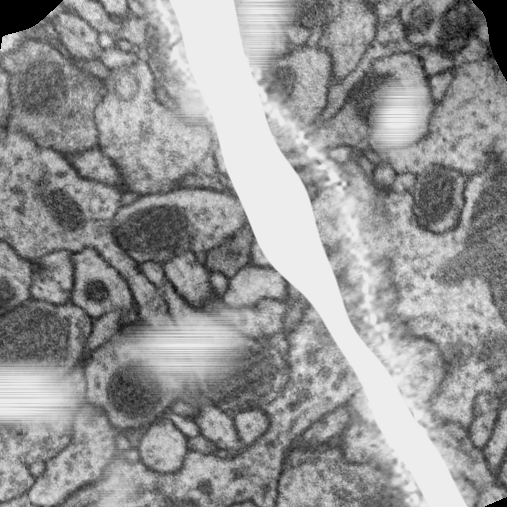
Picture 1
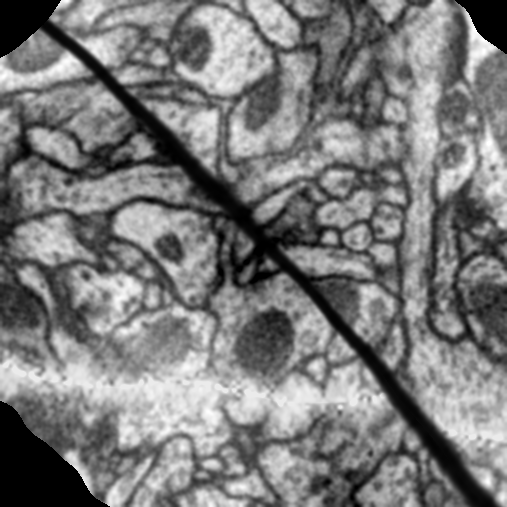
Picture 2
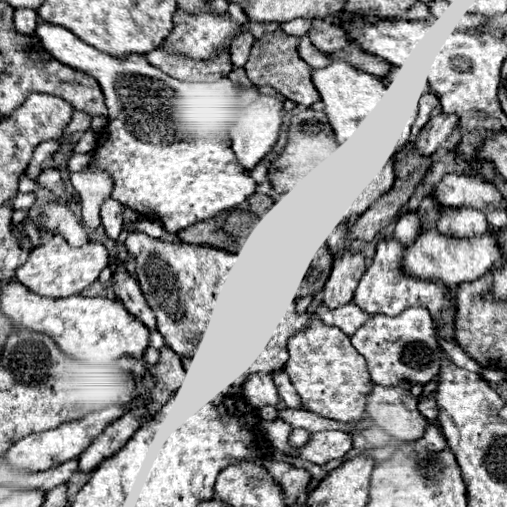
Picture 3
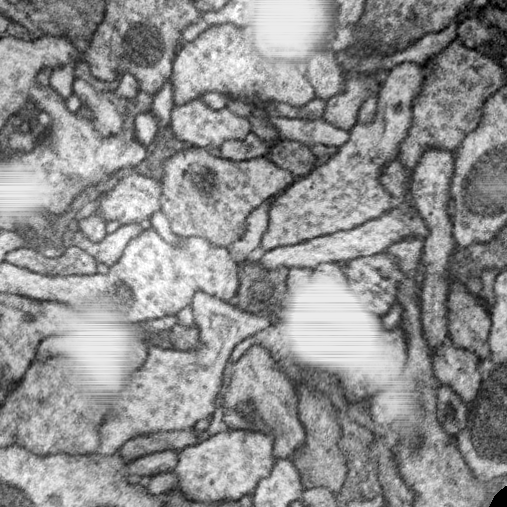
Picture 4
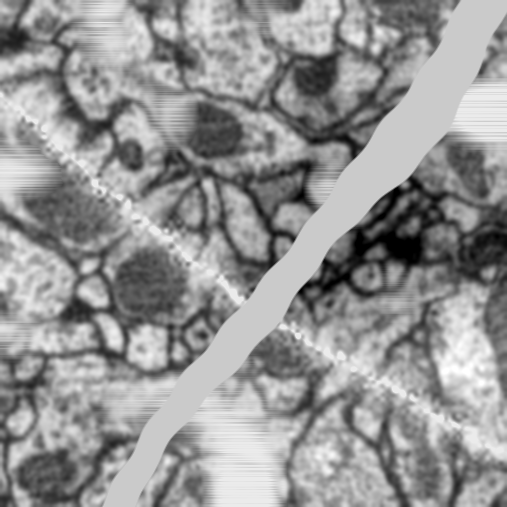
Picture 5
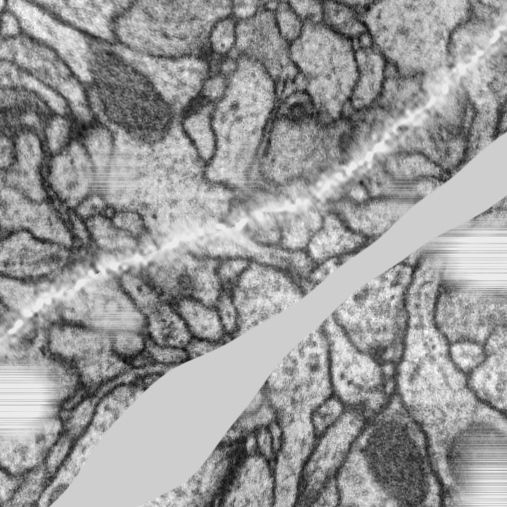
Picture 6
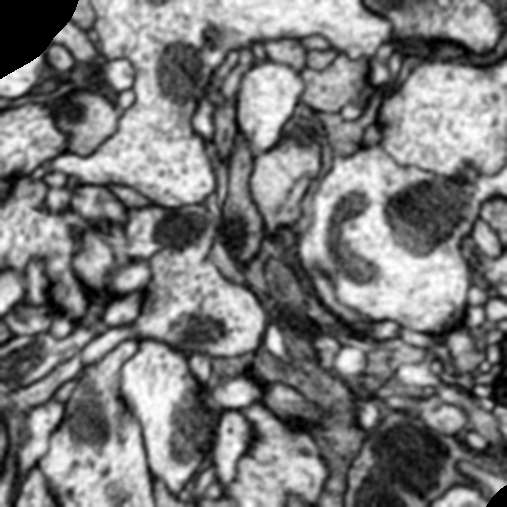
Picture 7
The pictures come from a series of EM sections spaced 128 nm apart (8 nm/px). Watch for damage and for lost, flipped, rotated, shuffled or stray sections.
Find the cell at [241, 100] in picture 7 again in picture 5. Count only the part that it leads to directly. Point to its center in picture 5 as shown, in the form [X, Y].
[300, 0]

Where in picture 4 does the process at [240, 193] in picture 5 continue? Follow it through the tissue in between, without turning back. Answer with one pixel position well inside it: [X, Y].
[341, 247]

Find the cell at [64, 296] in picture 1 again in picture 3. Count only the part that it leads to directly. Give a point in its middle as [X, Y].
[94, 189]

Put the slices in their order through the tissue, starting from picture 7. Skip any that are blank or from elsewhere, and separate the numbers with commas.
7, 3, 6, 4, 2, 5, 1

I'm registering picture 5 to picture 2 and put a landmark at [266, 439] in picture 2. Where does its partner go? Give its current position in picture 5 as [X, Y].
[78, 343]

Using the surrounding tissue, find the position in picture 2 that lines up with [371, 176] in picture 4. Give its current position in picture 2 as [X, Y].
[398, 341]

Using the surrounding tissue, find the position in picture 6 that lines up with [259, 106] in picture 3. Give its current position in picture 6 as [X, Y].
[245, 96]

